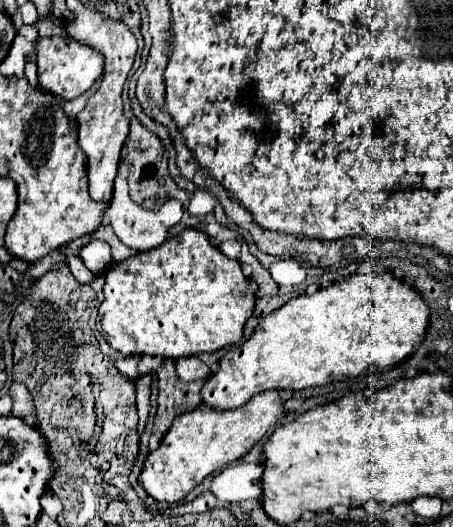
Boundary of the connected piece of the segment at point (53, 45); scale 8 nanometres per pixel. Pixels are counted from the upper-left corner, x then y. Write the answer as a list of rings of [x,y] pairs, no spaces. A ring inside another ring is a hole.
[[[43,37],[37,41],[37,75],[39,85],[65,101],[83,95],[99,75],[103,75],[103,55],[71,37]]]

